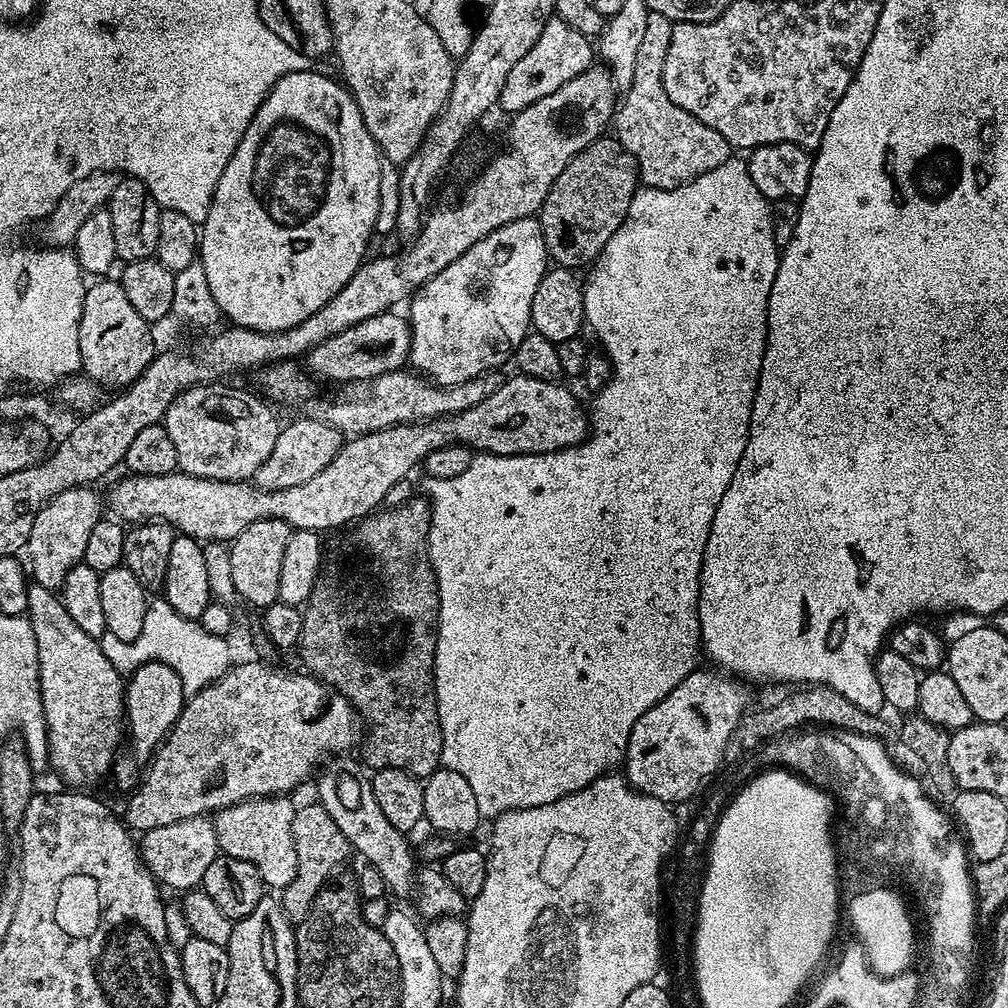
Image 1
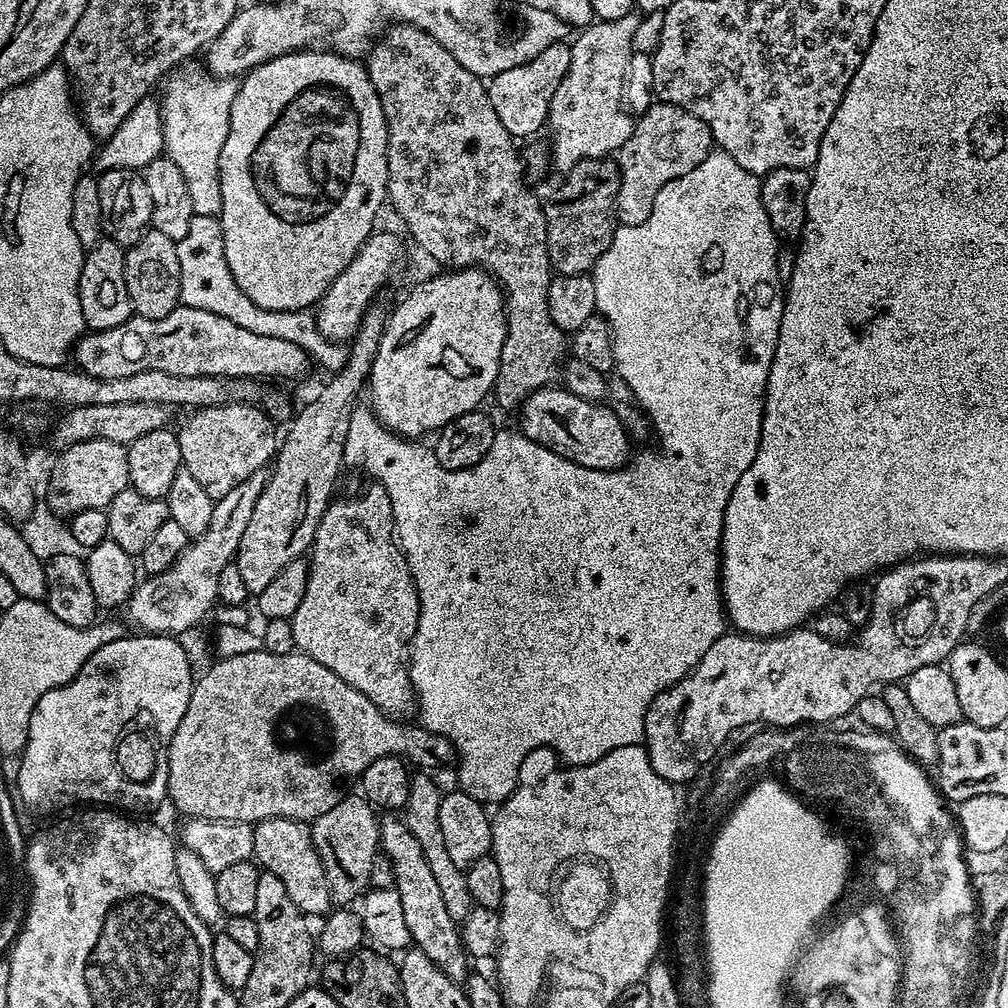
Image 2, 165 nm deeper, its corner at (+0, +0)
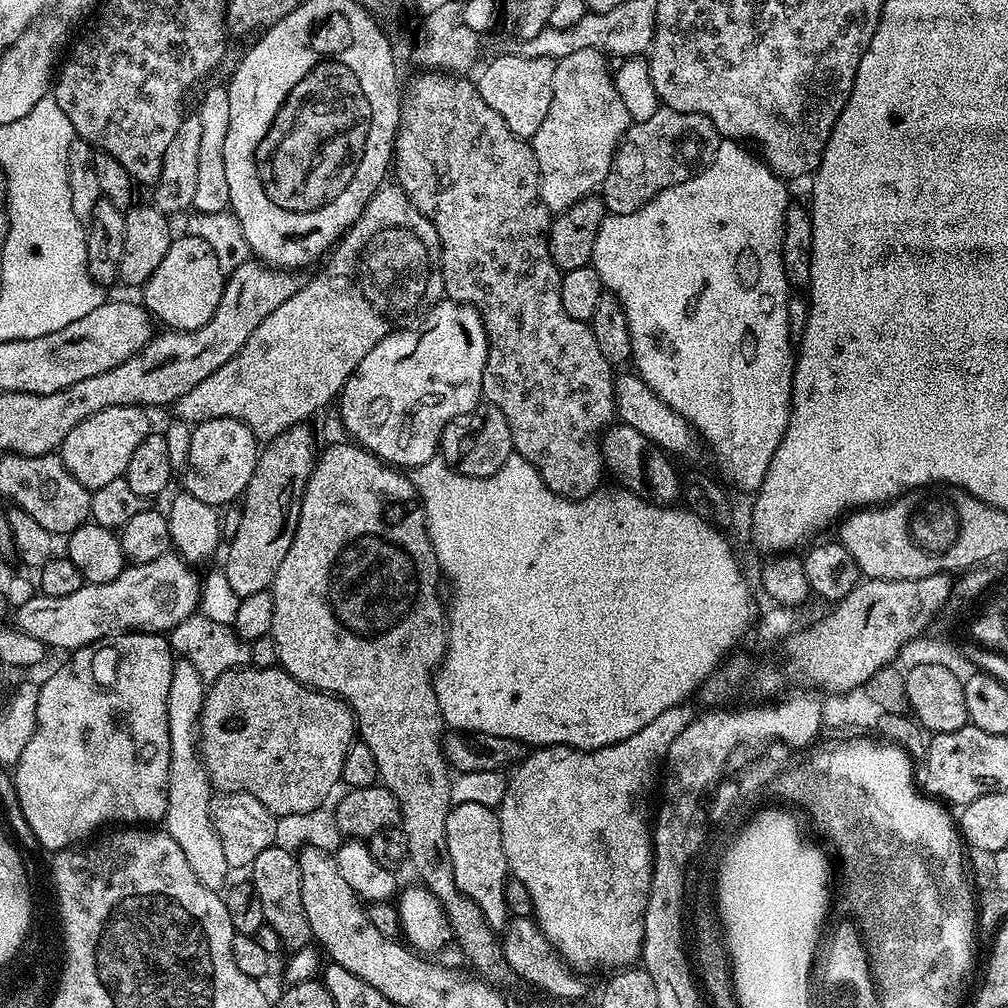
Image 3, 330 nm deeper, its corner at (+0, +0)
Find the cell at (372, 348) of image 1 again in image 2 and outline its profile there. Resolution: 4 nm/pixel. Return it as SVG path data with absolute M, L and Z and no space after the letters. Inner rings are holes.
M175 308L166 318L147 320L133 314L122 326L114 326L101 332L89 331L74 345L75 367L94 378L126 378L130 374L142 374L142 370L162 370L166 374L179 376L231 376L233 378L261 378L278 376L282 380L290 376L300 376L310 366L310 357L302 347L281 338L254 334L235 322L212 314L207 310Z

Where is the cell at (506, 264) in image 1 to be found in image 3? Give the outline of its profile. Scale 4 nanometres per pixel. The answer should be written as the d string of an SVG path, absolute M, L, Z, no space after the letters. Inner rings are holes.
M445 299L443 302L435 305L424 318L425 320L421 322L420 328L409 327L407 330L394 331L385 340L380 340L376 343L370 352L360 360L360 364L356 367L354 375L344 383L343 389L338 397L340 420L344 423L345 430L352 435L349 437L366 451L373 452L381 460L393 466L399 466L404 470L415 470L421 464L426 463L427 460L435 457L440 448L440 436L444 432L444 427L454 418L466 414L471 408L475 408L477 404L481 403L484 363L488 357L488 335L484 333L484 322L480 318L480 313L475 308L467 304L458 304L455 300Z

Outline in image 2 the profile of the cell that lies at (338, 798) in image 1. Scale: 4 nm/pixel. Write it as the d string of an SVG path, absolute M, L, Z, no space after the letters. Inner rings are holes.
M384 818L379 823L379 851L392 860L394 887L398 899L402 901L402 914L406 917L406 930L410 930L412 944L420 948L422 954L426 954L426 958L430 958L430 962L434 962L434 966L438 966L438 970L442 970L442 974L446 974L446 978L463 985L470 975L470 969L468 969L470 957L464 950L464 943L460 941L458 922L454 918L450 918L450 910L446 910L446 901L442 899L442 890L438 887L438 881L434 879L434 873L430 870L430 866L426 866L426 854L422 854L422 846L418 846L418 838L414 838L414 834L410 834L403 819L385 820Z

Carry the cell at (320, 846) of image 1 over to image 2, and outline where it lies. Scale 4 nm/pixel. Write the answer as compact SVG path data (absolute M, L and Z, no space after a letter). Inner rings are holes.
M345 795L344 799L311 821L311 838L323 864L324 877L335 905L355 903L369 887L370 866L379 853L380 823L377 811L363 795Z

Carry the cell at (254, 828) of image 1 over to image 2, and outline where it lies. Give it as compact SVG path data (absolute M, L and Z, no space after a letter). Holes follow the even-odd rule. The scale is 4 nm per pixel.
M286 818L262 820L253 827L255 863L263 871L274 874L274 878L286 886L286 894L294 906L298 906L305 917L323 917L333 907L331 891L324 877L323 864L311 838L311 827L307 823Z

